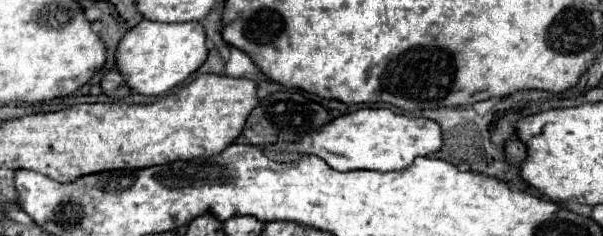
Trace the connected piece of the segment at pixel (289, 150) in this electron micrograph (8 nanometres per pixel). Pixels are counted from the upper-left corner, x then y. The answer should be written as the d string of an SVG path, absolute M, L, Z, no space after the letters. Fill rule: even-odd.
M357 109L329 121L321 127L321 131L305 135L305 139L299 139L297 143L275 141L261 145L261 149L265 149L265 153L277 163L293 163L301 159L301 155L315 155L321 157L331 169L345 173L351 169L399 171L413 163L415 157L437 153L441 143L441 127L431 119L397 115L389 109Z

